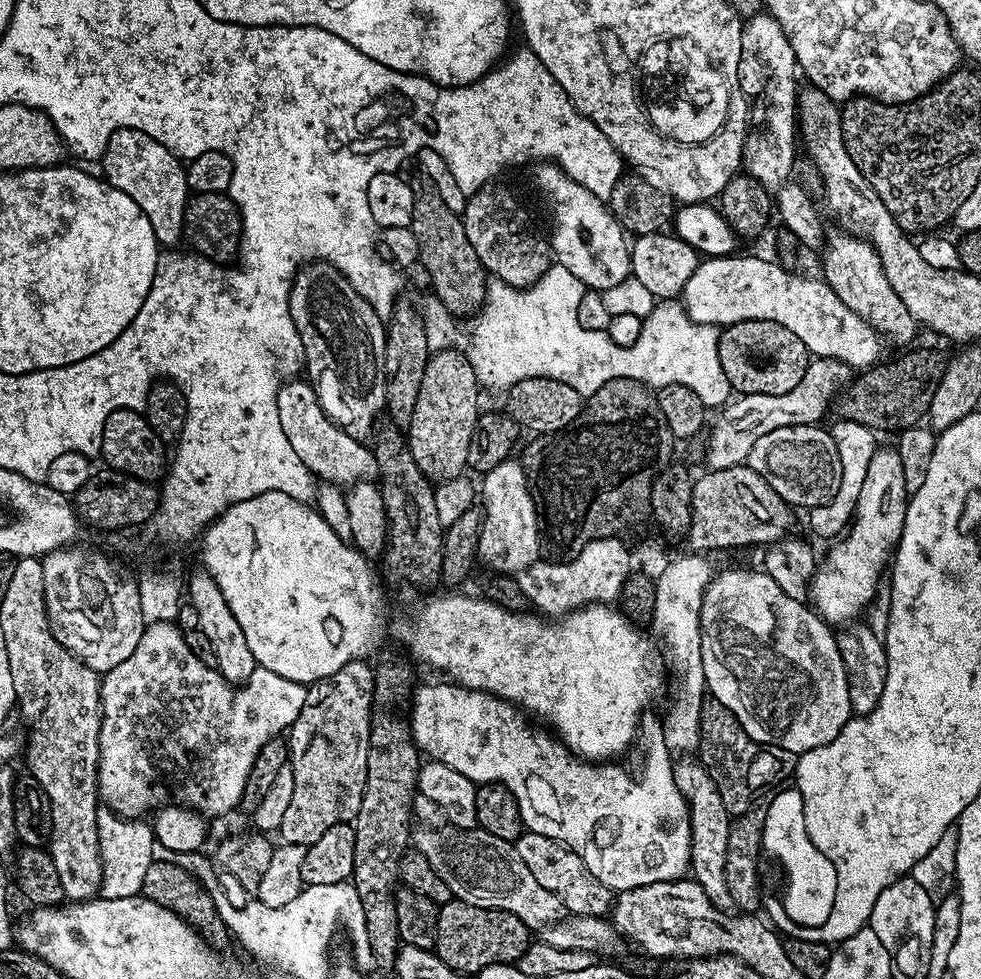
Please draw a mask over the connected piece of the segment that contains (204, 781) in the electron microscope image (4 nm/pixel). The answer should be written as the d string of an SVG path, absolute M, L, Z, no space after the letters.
M162 621L147 625L134 654L126 662L118 662L114 670L103 673L100 682L100 757L96 787L103 807L111 808L117 816L144 818L167 792L173 792L181 805L194 808L205 817L235 813L258 750L268 740L291 729L307 693L305 685L290 682L290 678L282 678L282 674L259 666L245 683L233 686L217 668L206 666L190 650L175 623Z

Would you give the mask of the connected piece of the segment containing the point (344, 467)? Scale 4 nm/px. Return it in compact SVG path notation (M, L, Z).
M307 379L292 380L289 384L281 383L276 394L276 405L278 406L278 420L282 430L286 430L286 438L290 438L290 446L294 446L294 454L302 458L302 462L311 470L313 477L339 486L351 486L361 478L372 478L377 475L375 451L367 443L350 438L350 434L343 432L326 415L318 402L316 389Z

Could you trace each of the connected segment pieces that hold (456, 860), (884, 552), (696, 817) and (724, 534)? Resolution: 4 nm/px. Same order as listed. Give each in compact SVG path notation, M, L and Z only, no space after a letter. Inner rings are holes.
M420 826L417 829L417 832L416 829L414 832L415 851L420 852L426 858L426 862L430 862L430 866L442 878L442 882L446 882L450 886L455 899L470 902L470 906L506 910L510 914L522 918L522 922L529 930L536 930L536 928L540 930L545 926L561 923L565 911L558 894L550 894L550 890L546 890L546 886L540 885L538 878L534 878L534 874L530 874L526 862L522 862L522 858L518 858L513 841L494 838L494 834L484 831L479 826L475 828L453 828L451 826L425 828Z
M877 447L874 458L870 458L870 470L866 470L866 482L862 482L862 494L858 494L848 536L846 532L831 545L833 548L828 557L825 560L823 557L812 577L810 600L821 620L832 626L847 625L875 599L880 588L880 575L883 572L885 575L890 557L900 543L909 499L906 478L902 474L902 458L895 447Z
M699 762L693 764L677 763L674 768L676 785L688 804L688 813L692 819L692 862L691 875L706 890L713 904L721 910L733 907L730 894L726 890L726 842L730 842L728 825L730 817L722 802L722 794L718 794L718 786L710 778L708 769Z
M747 463L714 468L705 473L705 476L697 475L692 486L692 521L686 543L693 553L711 554L719 548L760 544L764 536L768 542L775 542L789 531L793 509L772 489L770 482Z

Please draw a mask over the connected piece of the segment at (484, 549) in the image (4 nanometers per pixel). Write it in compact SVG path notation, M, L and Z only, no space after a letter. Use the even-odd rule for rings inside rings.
M509 458L483 473L482 480L484 521L478 538L479 563L484 563L493 573L522 572L542 556L542 521L538 515L536 500L532 497L532 489L528 487L525 465L520 465L516 458Z

